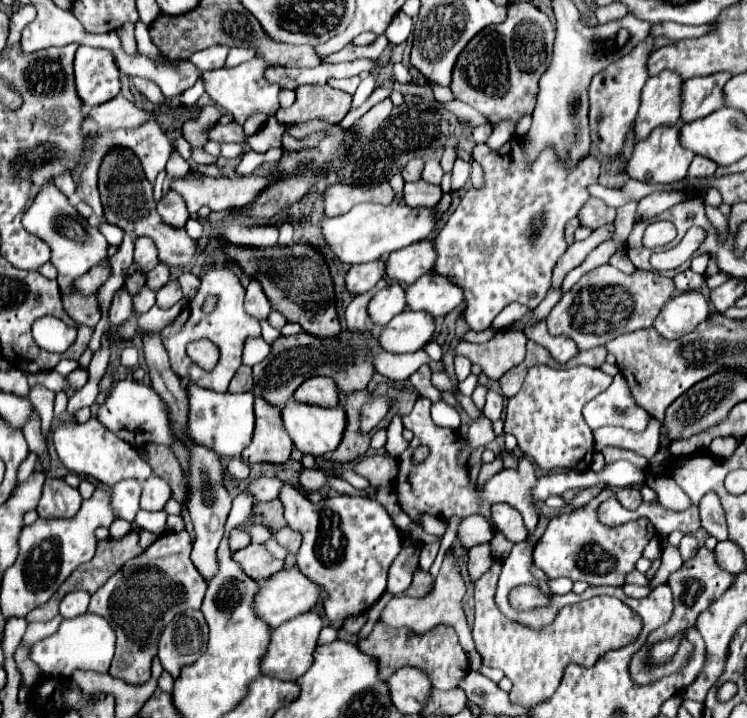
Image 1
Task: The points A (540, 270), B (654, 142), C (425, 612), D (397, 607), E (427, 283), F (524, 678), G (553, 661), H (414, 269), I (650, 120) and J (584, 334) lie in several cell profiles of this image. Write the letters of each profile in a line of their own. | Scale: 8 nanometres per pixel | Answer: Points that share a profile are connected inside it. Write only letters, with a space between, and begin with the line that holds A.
A
B
C D
E
F G
H
I
J

